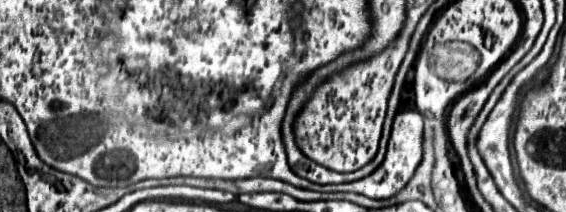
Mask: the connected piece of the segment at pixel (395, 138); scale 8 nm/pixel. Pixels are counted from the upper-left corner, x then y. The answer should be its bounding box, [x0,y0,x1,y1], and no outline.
[384,110,424,165]

